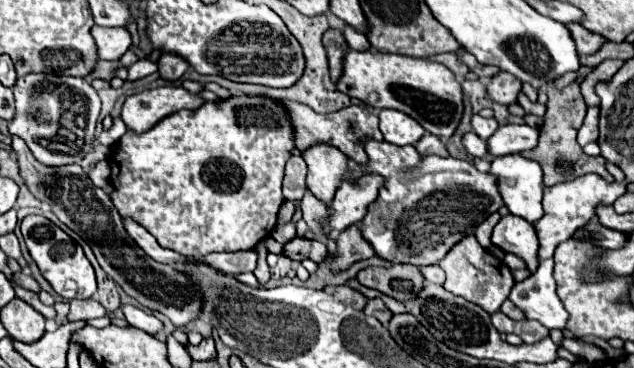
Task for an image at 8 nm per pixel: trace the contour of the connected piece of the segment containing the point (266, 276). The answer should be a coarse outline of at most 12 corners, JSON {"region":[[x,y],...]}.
{"region":[[258,244],[260,260],[254,270],[258,284],[264,286],[270,280],[266,264],[266,248]]}

